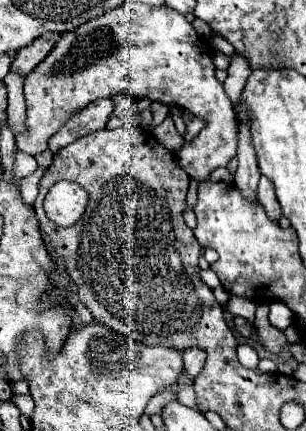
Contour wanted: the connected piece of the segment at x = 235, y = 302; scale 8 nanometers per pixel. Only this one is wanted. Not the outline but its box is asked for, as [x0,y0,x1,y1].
[227,295,257,320]

